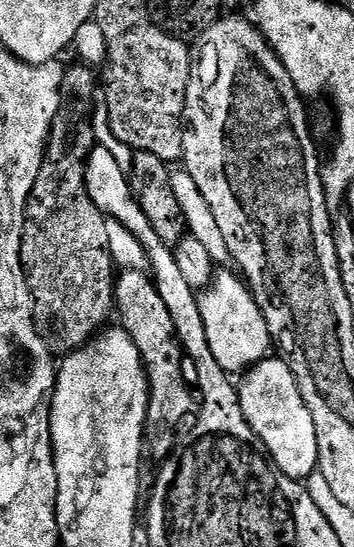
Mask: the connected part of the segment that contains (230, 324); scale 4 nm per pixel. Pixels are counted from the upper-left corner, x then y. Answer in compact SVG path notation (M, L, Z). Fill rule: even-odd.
M220 270L211 280L210 286L198 296L199 312L205 325L209 349L217 365L221 365L221 369L228 373L243 373L268 358L273 344L265 317L250 287L234 270L229 270Z

